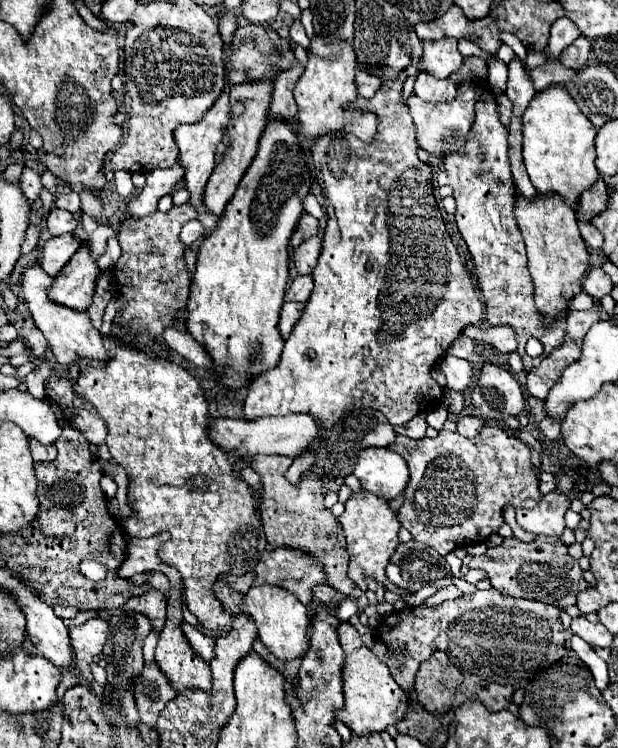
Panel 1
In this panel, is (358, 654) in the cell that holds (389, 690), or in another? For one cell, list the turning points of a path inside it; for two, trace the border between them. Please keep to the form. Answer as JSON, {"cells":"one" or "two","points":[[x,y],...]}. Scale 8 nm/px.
{"cells":"one","points":[[372,679]]}

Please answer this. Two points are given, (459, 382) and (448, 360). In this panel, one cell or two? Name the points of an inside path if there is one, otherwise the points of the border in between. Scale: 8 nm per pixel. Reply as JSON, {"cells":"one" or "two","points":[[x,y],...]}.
{"cells":"one","points":[[459,371]]}

